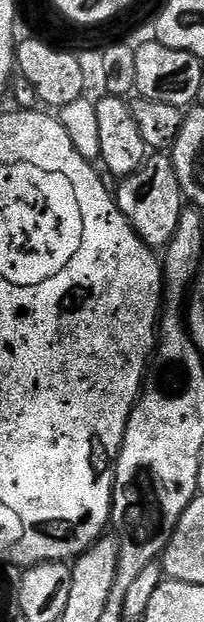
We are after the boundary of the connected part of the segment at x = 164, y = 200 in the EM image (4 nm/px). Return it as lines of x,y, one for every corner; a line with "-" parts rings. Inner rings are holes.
149,155
139,169
129,177
120,178
118,189
115,189
119,211
131,223
131,227
154,251
164,250
179,227
183,194
179,187
179,175
175,175
173,158
169,155

